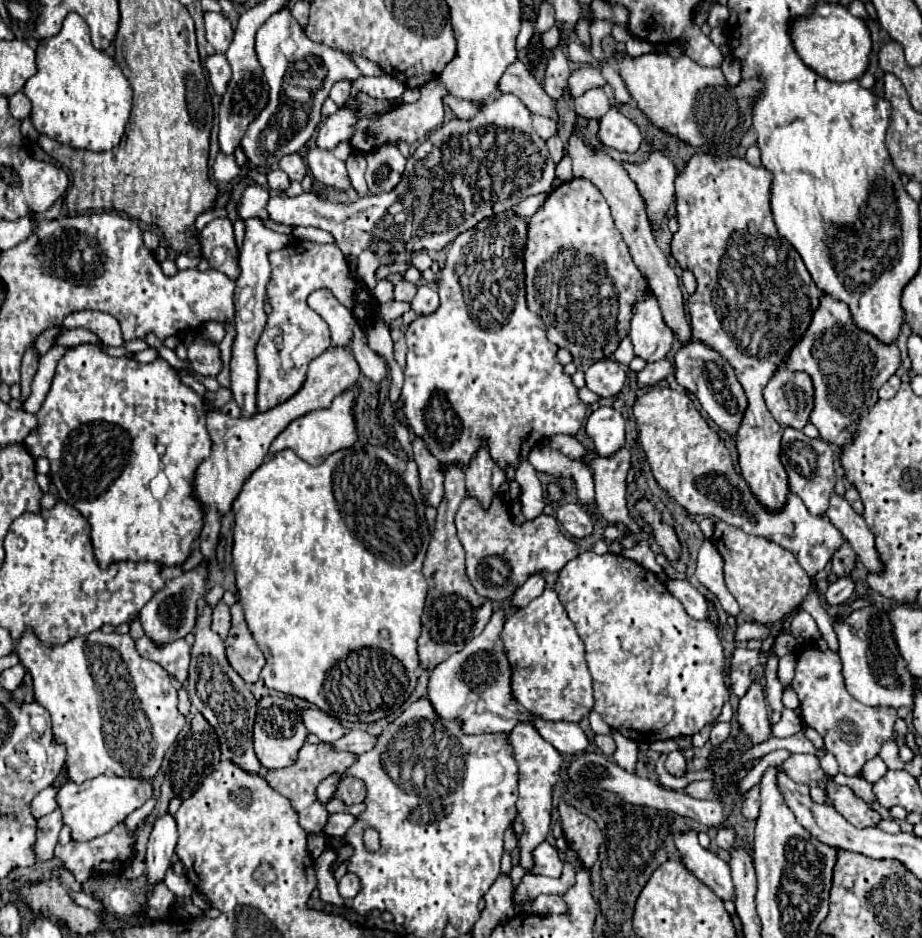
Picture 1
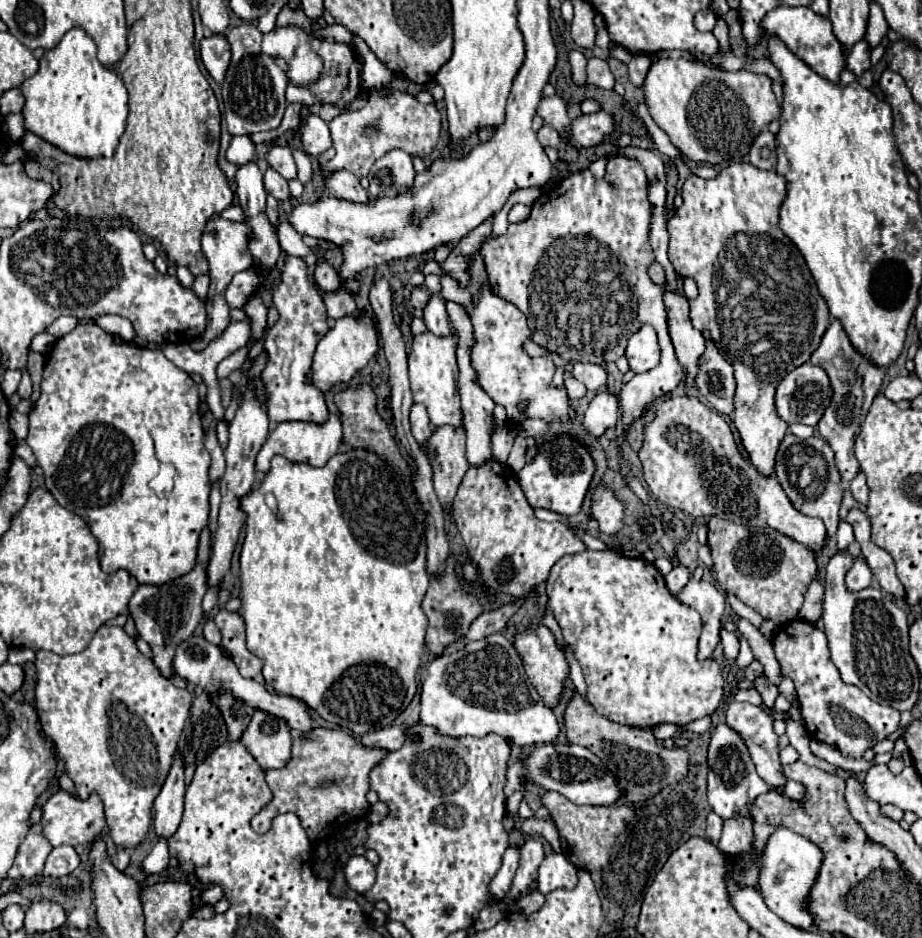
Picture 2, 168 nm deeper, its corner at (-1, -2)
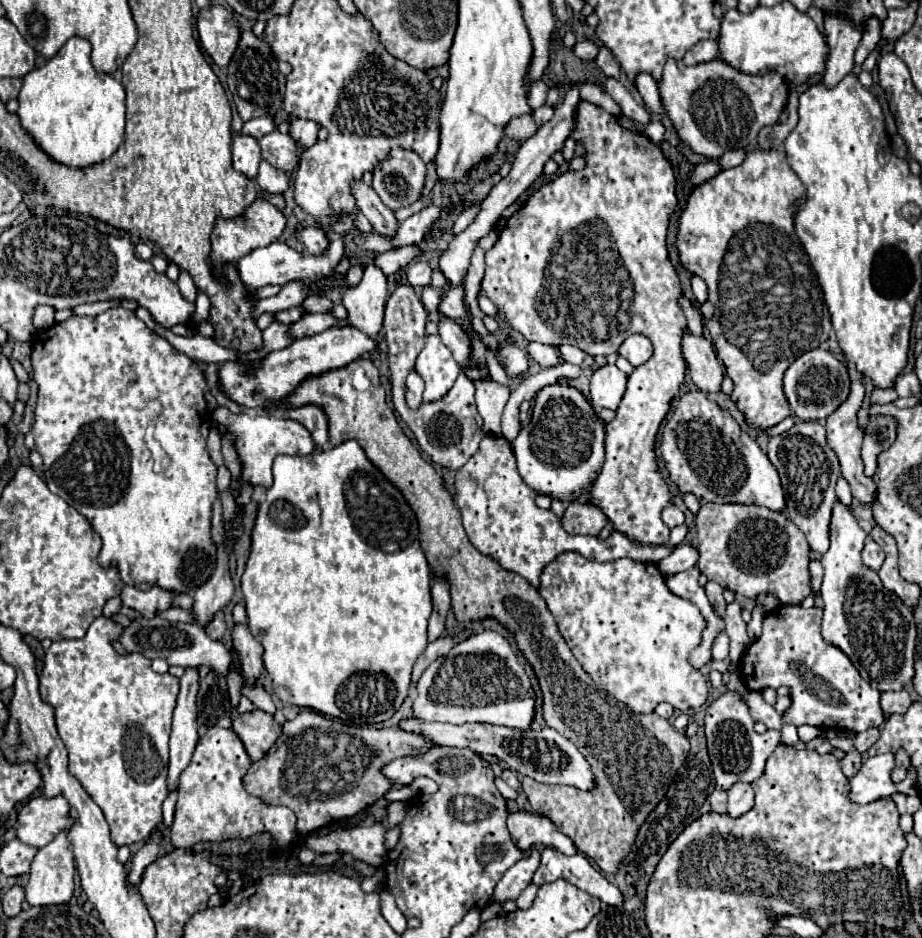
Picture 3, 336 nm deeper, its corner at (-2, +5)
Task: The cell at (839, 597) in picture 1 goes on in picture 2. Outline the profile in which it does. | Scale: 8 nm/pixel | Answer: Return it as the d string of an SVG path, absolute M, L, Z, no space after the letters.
M859 557L853 563L851 571L847 573L845 583L847 583L847 587L851 587L851 591L861 591L863 587L869 587L871 585L871 579L873 579L873 573L871 573L867 561L863 557Z

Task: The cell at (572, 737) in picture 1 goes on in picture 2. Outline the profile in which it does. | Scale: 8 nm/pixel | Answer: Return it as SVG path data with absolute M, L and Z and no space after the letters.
M503 633L467 643L463 651L431 661L421 691L419 723L449 737L495 733L519 747L553 743L559 735L559 721L531 685L519 653Z

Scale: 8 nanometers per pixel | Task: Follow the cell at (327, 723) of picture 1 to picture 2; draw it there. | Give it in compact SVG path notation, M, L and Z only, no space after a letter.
M191 635L185 641L181 641L175 649L175 657L173 657L173 669L179 677L187 679L189 683L195 683L203 689L207 689L209 693L221 693L221 691L229 691L235 699L243 701L245 705L253 707L253 709L261 709L265 713L271 713L279 719L285 719L285 723L291 729L299 729L299 731L309 731L311 727L315 727L309 719L309 713L305 709L305 705L293 697L287 695L273 695L269 693L261 683L257 683L255 679L245 679L239 675L233 659L219 647L213 643L207 643L203 635Z

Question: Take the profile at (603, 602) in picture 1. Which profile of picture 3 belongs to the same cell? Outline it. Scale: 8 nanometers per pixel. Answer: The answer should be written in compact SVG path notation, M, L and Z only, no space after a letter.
M562 552L560 556L556 556L556 560L552 560L552 564L548 564L542 572L542 584L538 588L540 596L546 600L548 604L548 610L554 614L556 618L556 624L558 624L558 630L560 634L564 636L568 648L572 650L572 654L576 656L576 660L582 664L582 668L590 674L590 678L594 680L594 684L600 688L600 690L606 690L610 696L614 696L618 702L622 702L624 706L628 706L630 710L634 712L640 712L640 714L648 714L648 712L654 712L654 708L662 702L668 702L672 704L678 712L686 712L690 708L700 708L706 700L708 700L708 678L698 670L698 668L692 668L690 662L688 662L688 656L690 656L690 647L698 646L700 644L700 638L702 638L702 630L706 626L704 618L700 616L700 610L696 608L696 604L692 604L690 600L684 600L676 594L672 594L666 586L666 580L662 576L662 572L658 570L656 564L648 564L648 562L636 562L636 560L628 560L628 558L620 558L620 560L614 560L614 562L594 562L594 560L588 560L584 556L580 556L578 552Z

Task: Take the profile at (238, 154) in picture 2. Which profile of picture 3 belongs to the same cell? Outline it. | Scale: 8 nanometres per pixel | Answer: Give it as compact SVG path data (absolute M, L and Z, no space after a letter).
M260 116L260 118L252 118L252 120L244 122L240 132L244 132L244 136L252 136L252 138L260 140L260 136L264 136L264 134L268 134L272 130L276 130L274 120L270 116Z

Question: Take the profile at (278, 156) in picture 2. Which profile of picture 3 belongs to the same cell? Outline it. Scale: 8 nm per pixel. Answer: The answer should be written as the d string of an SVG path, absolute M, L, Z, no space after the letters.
M278 130L262 136L260 148L262 148L262 158L284 172L292 172L300 162L296 142L288 134L282 134Z

